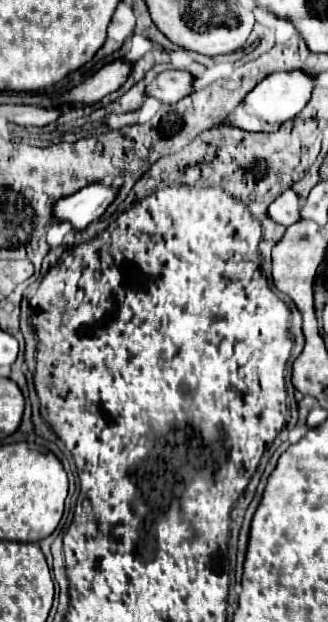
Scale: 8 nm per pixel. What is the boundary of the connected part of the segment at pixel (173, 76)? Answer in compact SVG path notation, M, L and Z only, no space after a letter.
M163 71L145 85L145 95L163 103L177 103L191 91L191 75L187 71Z

